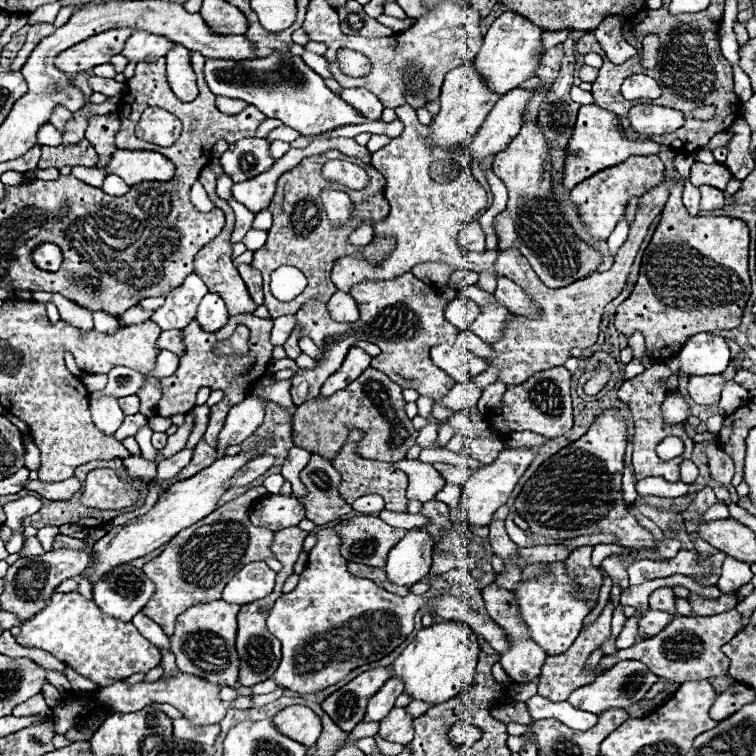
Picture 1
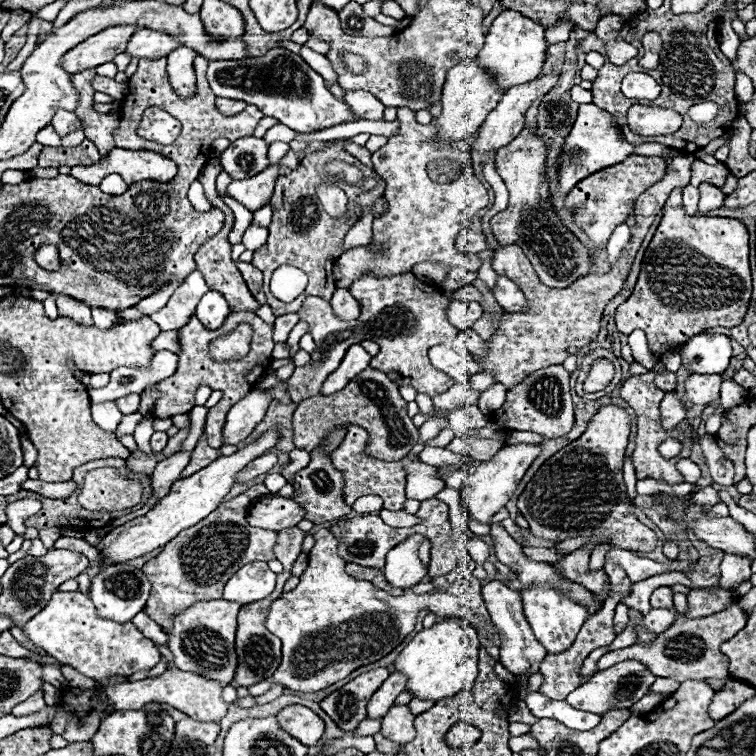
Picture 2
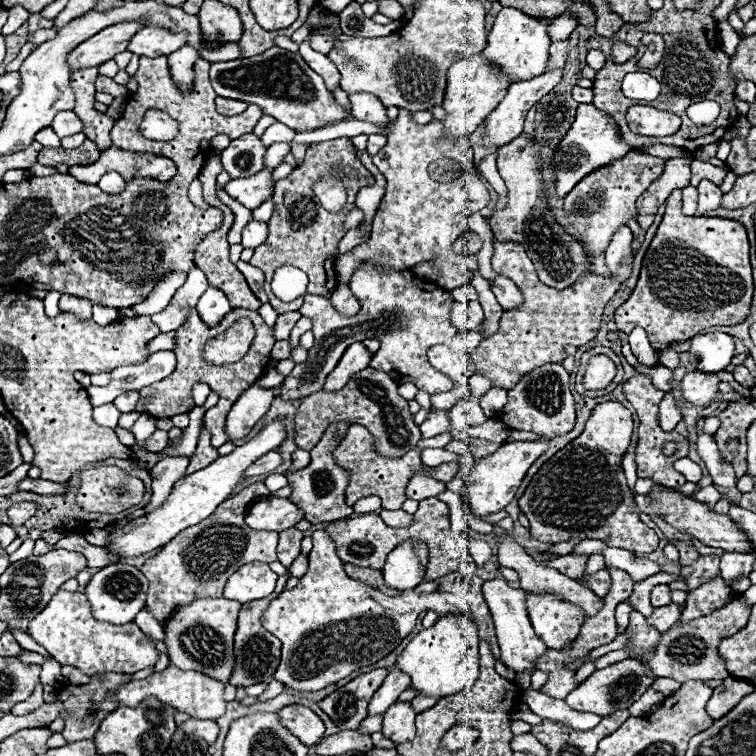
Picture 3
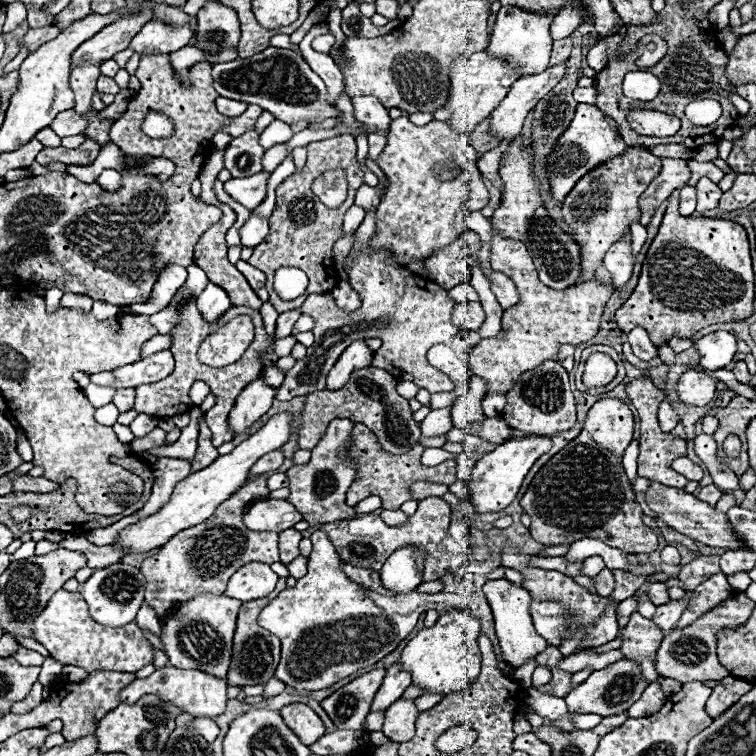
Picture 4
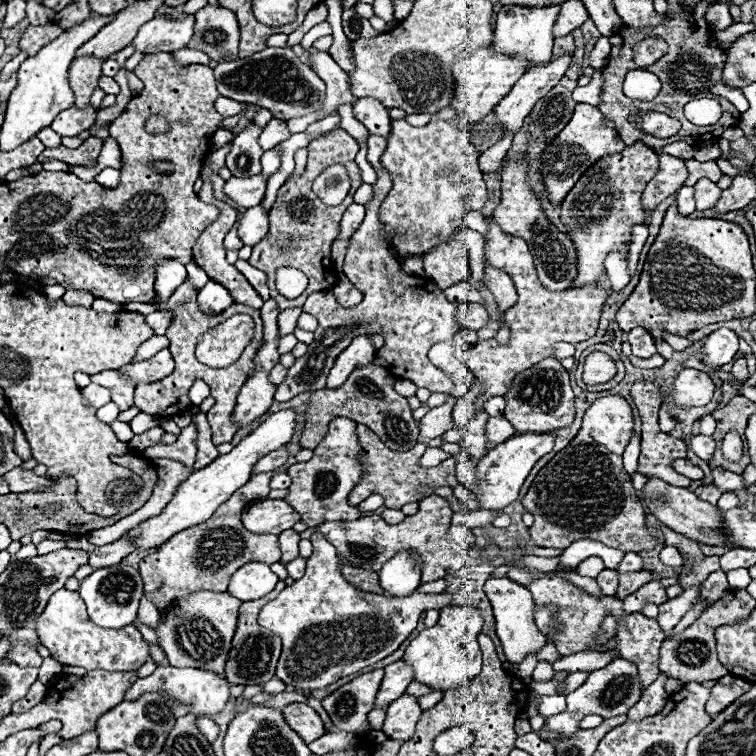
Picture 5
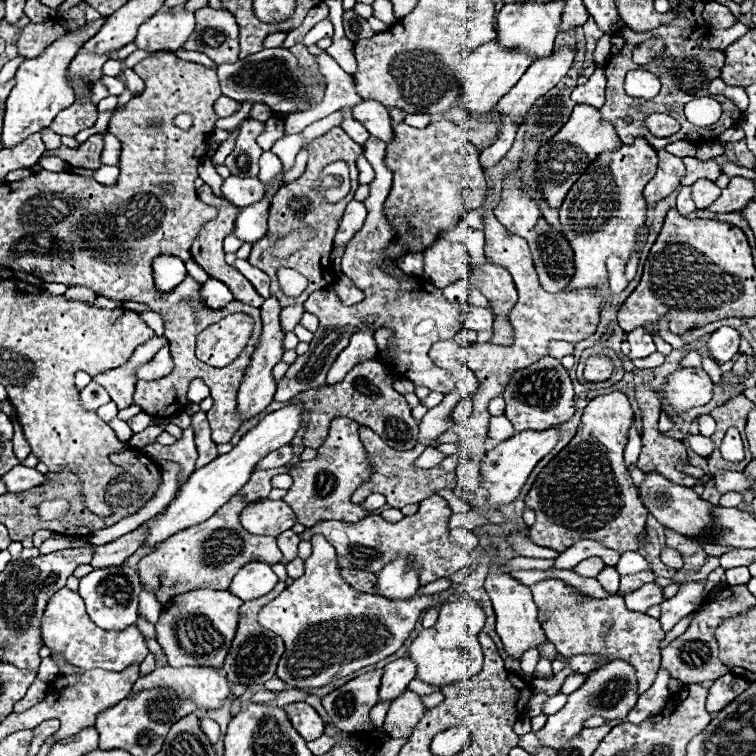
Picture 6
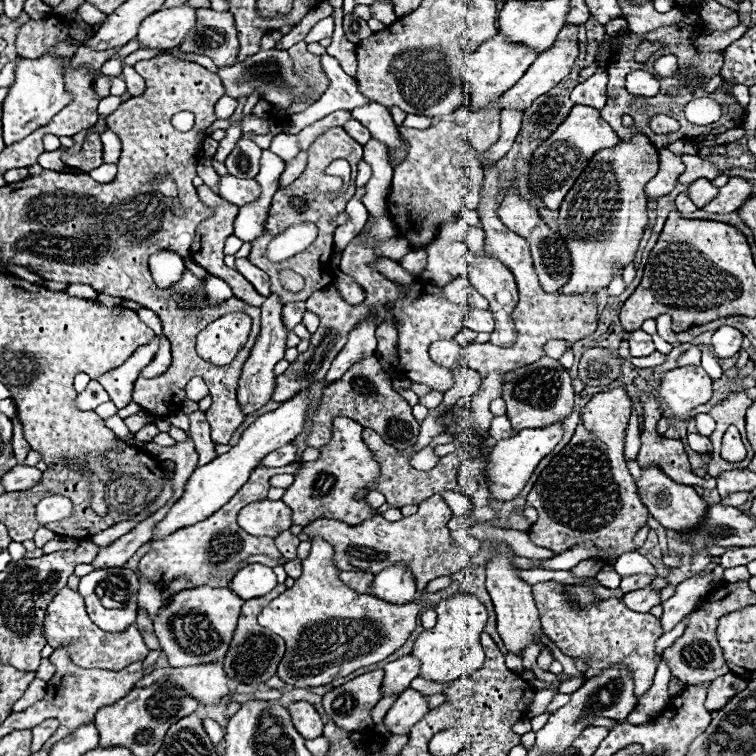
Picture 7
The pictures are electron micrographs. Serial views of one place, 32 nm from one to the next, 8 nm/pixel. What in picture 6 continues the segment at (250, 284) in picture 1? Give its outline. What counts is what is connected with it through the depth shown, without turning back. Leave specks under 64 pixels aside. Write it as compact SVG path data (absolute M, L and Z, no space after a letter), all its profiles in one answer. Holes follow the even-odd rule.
M236 260L234 266L238 268L238 272L242 272L242 274L252 282L252 286L256 288L256 292L258 292L262 298L268 298L268 296L270 296L270 292L268 292L268 282L270 282L270 278L268 278L262 270L258 270L258 268L254 268L252 264L248 264L248 260Z

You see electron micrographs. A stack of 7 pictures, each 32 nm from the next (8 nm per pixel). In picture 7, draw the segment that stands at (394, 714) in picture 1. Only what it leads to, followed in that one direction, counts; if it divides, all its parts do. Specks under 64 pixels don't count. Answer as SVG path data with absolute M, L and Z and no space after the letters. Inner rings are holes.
M406 688L396 702L392 704L392 708L388 710L384 724L388 728L390 734L394 736L408 736L410 734L410 726L416 724L420 718L424 718L424 714L428 714L428 704L426 704L426 696Z

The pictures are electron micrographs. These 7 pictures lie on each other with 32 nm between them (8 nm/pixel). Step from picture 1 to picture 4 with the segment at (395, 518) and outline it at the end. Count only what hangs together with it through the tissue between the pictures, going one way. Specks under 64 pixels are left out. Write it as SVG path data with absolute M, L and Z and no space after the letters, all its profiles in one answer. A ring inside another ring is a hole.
M382 510L382 520L390 526L402 526L404 522L408 522L408 514L404 514L402 510Z

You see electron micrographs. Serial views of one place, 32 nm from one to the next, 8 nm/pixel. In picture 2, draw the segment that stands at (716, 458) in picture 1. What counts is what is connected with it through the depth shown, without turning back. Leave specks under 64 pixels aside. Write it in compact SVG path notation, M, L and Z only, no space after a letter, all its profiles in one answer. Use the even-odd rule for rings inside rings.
M702 438L698 442L702 446L702 454L706 458L706 464L710 468L710 476L716 484L720 486L732 486L732 476L734 476L734 466L732 462L724 456L724 452L718 448L716 440L712 438Z

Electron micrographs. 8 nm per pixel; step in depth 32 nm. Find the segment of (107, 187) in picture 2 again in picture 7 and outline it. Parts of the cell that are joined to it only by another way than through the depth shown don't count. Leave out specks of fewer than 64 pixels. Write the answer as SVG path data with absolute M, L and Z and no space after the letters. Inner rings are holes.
M102 164L102 166L98 166L98 168L94 168L92 172L90 172L90 176L96 180L96 182L114 182L114 178L116 178L116 174L118 174L118 170L116 170L116 166L114 164Z

